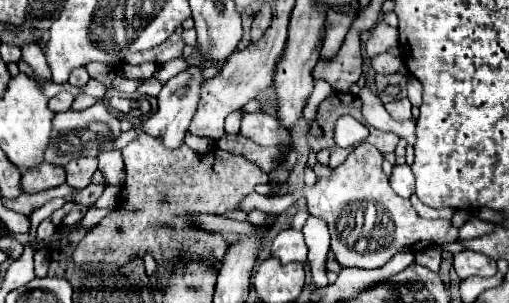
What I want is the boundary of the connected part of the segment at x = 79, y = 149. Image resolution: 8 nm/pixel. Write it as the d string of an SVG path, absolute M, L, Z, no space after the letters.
M103 99L85 111L63 111L53 119L53 137L45 151L45 161L53 165L67 165L73 157L97 157L101 151L111 151L115 139L121 135L121 123L113 117Z

